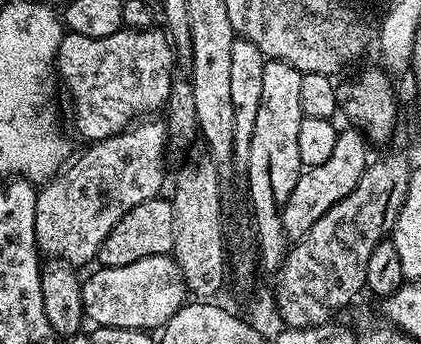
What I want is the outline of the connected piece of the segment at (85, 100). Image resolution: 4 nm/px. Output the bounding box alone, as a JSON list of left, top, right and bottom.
[57,27,177,142]

